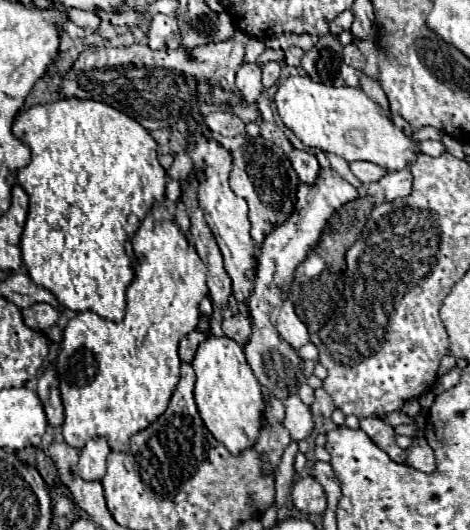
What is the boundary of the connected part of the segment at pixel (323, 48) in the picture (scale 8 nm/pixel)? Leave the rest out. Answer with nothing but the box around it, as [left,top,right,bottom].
[301,34,359,86]

